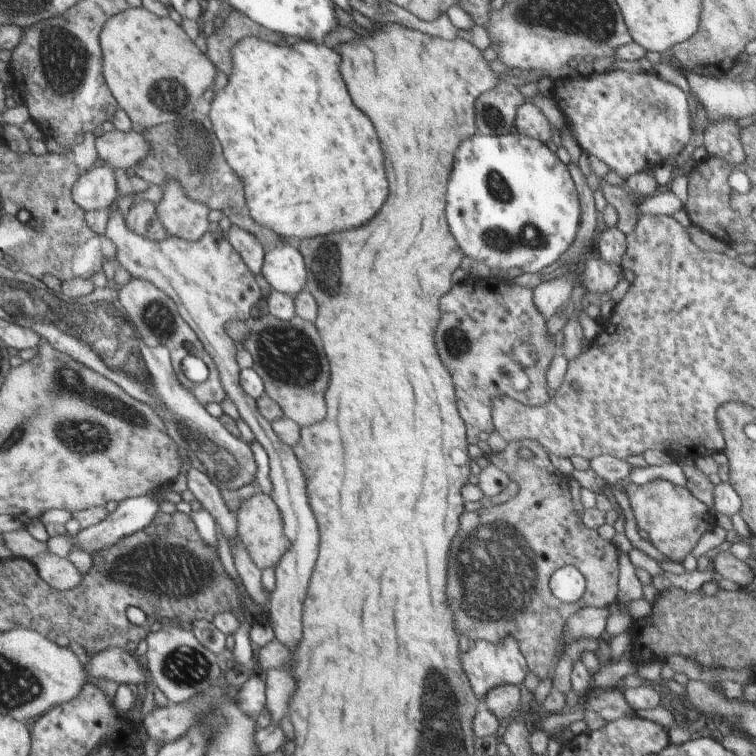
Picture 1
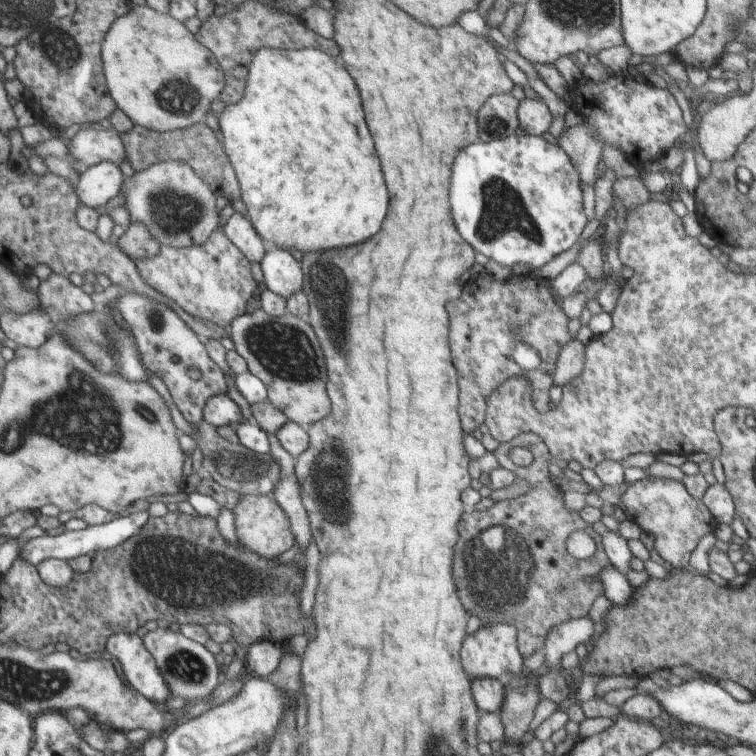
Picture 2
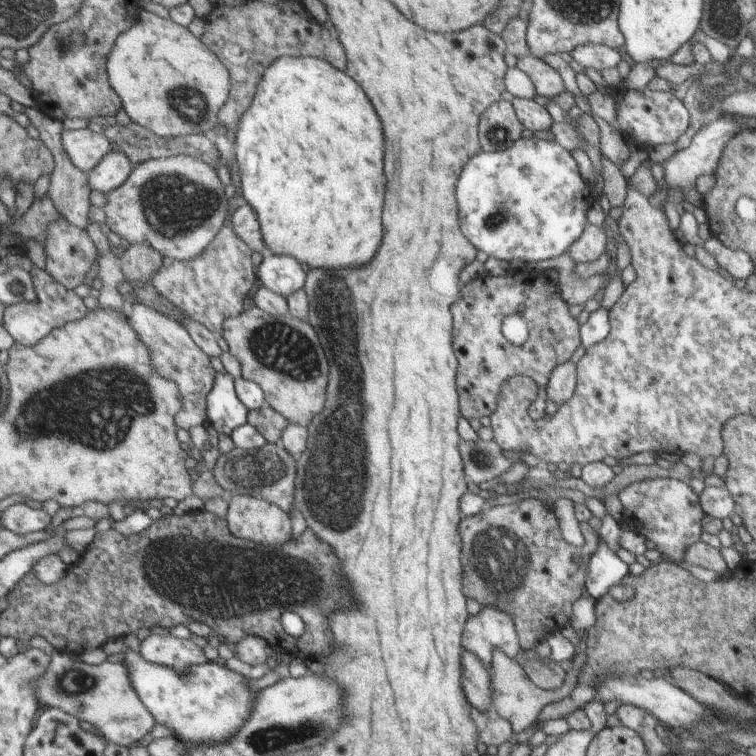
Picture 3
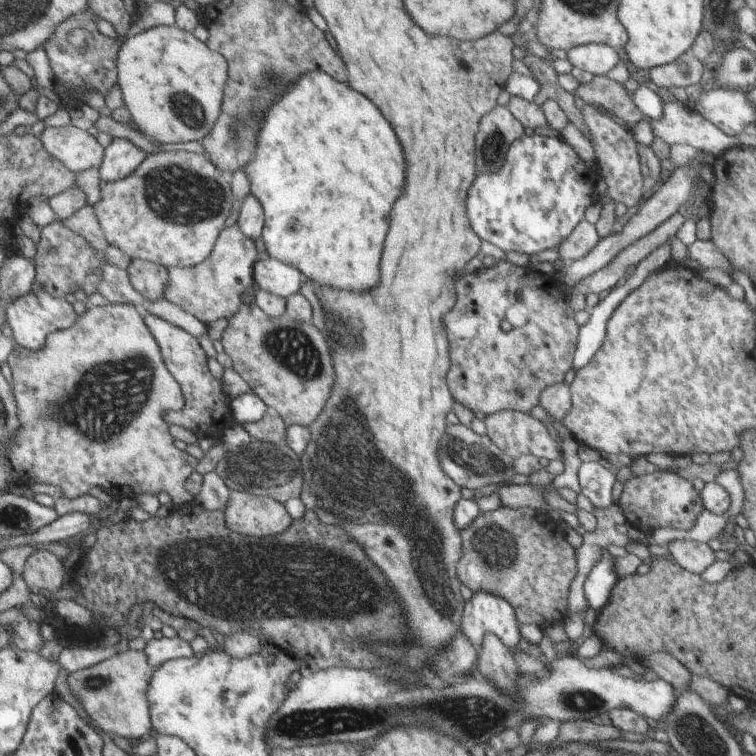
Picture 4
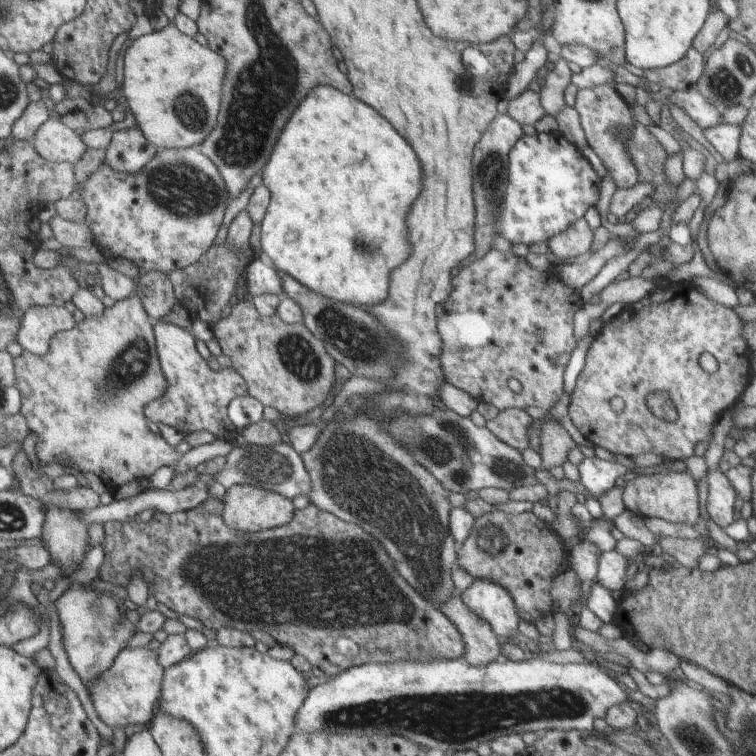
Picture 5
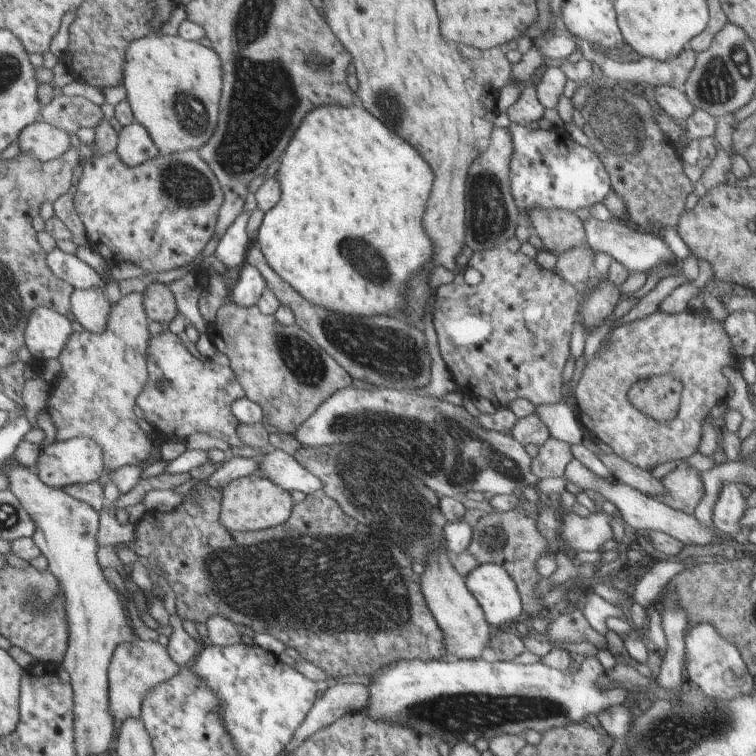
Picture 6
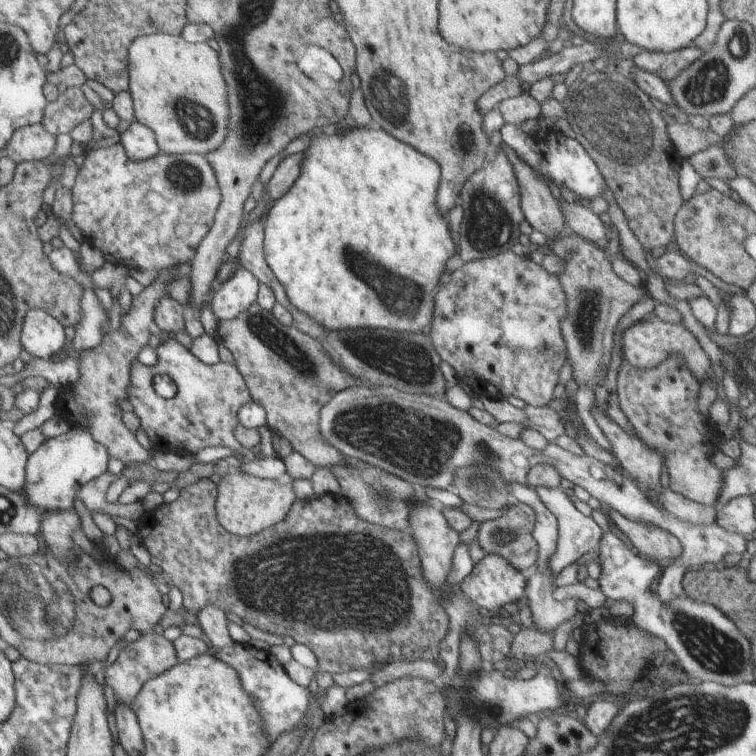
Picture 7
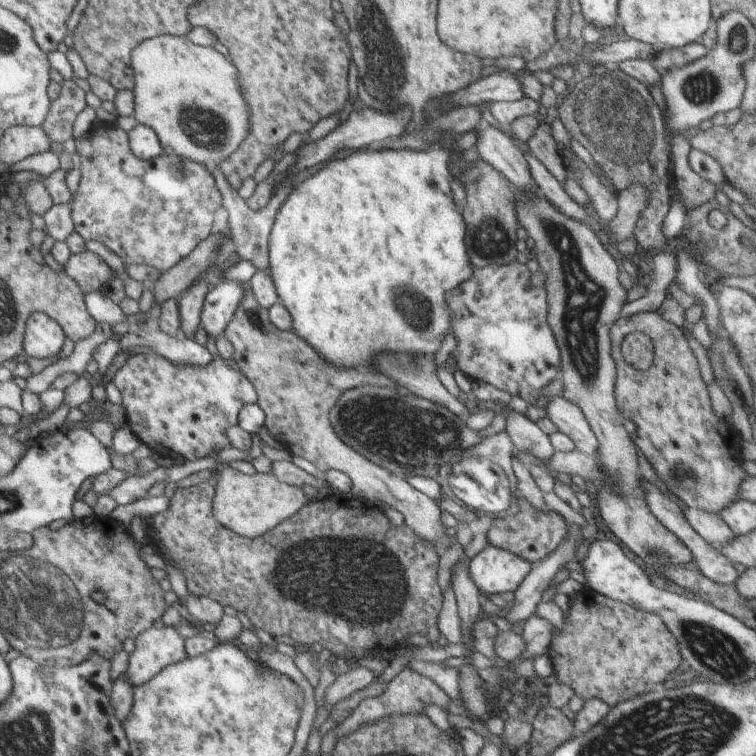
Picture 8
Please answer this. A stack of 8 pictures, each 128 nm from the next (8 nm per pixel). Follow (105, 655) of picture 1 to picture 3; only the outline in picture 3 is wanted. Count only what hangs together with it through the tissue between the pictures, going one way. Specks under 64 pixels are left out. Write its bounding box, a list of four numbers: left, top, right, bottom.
[102,636,257,743]

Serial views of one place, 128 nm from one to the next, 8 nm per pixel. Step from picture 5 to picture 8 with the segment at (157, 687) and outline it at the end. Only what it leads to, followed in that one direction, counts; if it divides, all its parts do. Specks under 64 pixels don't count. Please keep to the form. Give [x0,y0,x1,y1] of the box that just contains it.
[128,627,188,687]

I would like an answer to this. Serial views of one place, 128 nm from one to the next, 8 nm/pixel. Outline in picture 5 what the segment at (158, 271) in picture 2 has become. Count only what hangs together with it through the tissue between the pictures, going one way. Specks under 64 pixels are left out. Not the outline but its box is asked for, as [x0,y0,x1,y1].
[169,209,257,323]

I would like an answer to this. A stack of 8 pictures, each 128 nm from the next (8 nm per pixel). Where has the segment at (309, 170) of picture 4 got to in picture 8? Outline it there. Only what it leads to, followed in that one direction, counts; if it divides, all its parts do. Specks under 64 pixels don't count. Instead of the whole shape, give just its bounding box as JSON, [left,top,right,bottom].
[268,147,473,367]

